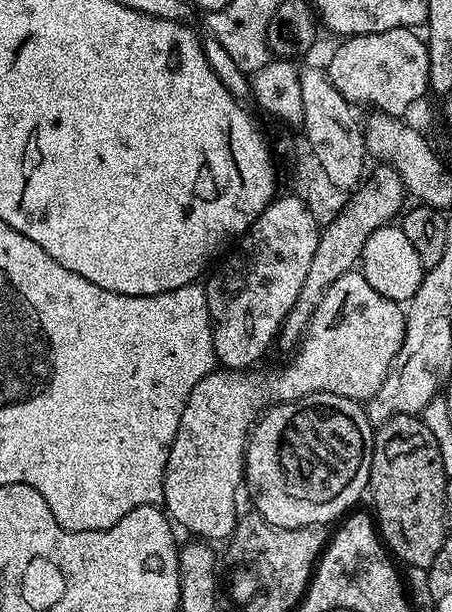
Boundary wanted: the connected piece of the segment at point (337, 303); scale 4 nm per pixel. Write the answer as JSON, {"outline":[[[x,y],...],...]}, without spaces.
{"outline":[[[351,271],[340,275],[335,282],[332,282],[327,290],[324,291],[323,298],[320,299],[319,306],[316,307],[315,313],[310,316],[310,324],[306,326],[296,348],[293,350],[290,362],[283,367],[279,373],[254,373],[258,371],[215,371],[210,373],[204,379],[200,379],[200,383],[196,383],[196,387],[192,387],[192,395],[188,395],[188,403],[184,407],[184,415],[180,415],[180,427],[176,427],[176,439],[170,448],[168,455],[168,463],[166,464],[166,474],[164,475],[164,495],[162,496],[162,505],[168,514],[171,522],[175,526],[187,529],[188,532],[194,533],[195,538],[205,539],[207,542],[214,541],[225,542],[234,533],[234,524],[237,523],[240,516],[240,508],[238,509],[238,488],[241,490],[244,485],[244,474],[246,471],[246,443],[250,439],[250,430],[254,428],[255,421],[258,420],[260,414],[267,407],[295,401],[301,397],[307,397],[313,393],[331,393],[332,395],[340,395],[347,397],[359,403],[369,402],[370,398],[380,391],[380,383],[384,383],[384,379],[388,375],[388,371],[392,367],[392,359],[396,359],[396,355],[402,346],[404,339],[404,331],[406,330],[406,314],[403,306],[397,301],[388,299],[384,295],[380,295],[380,291],[376,291],[368,283],[368,279],[361,271]]]}

